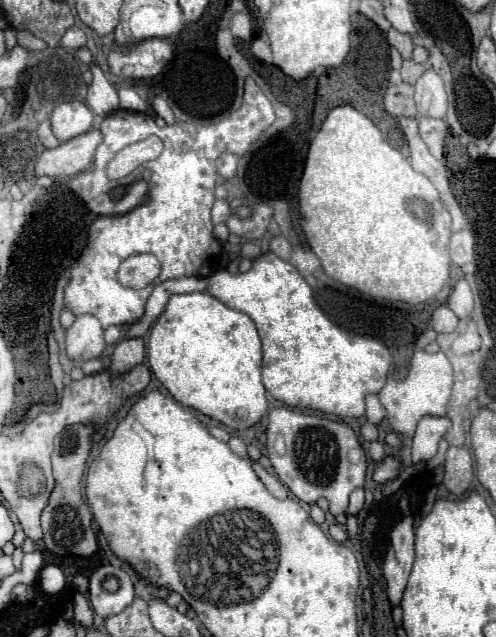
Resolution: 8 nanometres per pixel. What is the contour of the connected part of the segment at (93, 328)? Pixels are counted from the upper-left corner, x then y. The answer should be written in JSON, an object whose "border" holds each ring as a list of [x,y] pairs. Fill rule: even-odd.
{"border":[[[81,314],[75,318],[71,328],[67,328],[65,342],[67,342],[67,356],[71,360],[99,358],[105,348],[103,328],[95,316]]]}

